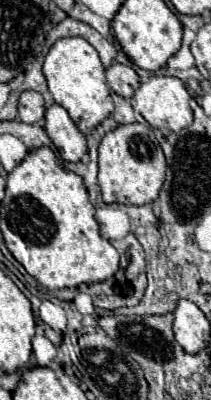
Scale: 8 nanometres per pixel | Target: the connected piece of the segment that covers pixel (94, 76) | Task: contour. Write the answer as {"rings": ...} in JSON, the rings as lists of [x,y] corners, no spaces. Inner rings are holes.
{"rings":[[[84,38],[58,40],[44,60],[44,76],[48,80],[50,94],[60,106],[68,110],[78,130],[84,132],[88,128],[96,128],[98,124],[102,124],[104,118],[112,114],[114,104],[110,96],[110,86],[104,76],[104,66],[98,58],[98,52]]]}

